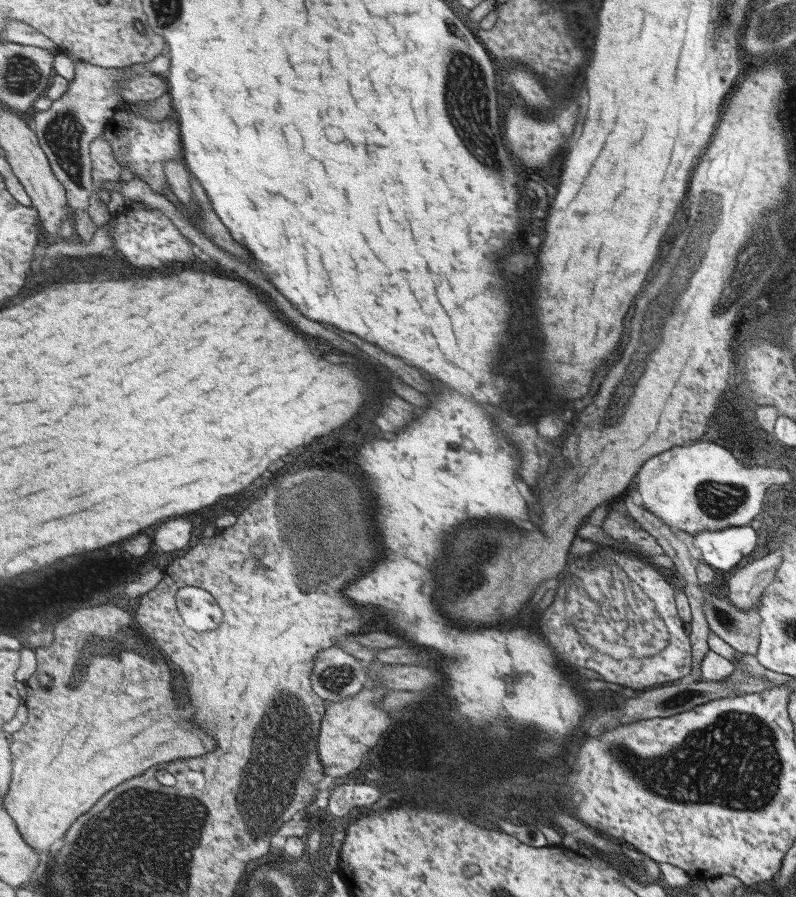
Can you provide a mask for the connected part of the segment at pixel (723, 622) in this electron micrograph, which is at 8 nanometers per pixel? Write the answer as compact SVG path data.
M705 592L701 610L709 631L740 654L755 654L761 616L753 609L739 611L733 603Z

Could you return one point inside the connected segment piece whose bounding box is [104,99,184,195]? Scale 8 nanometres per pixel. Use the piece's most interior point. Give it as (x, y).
(143, 145)

